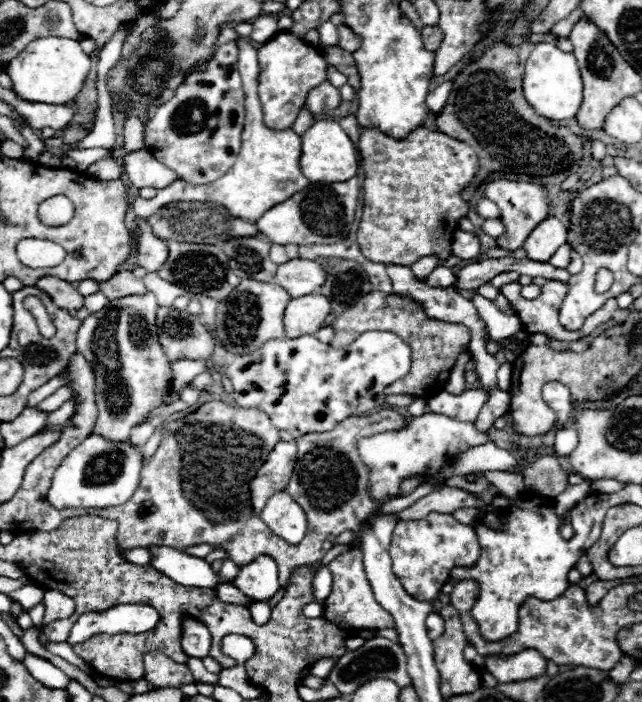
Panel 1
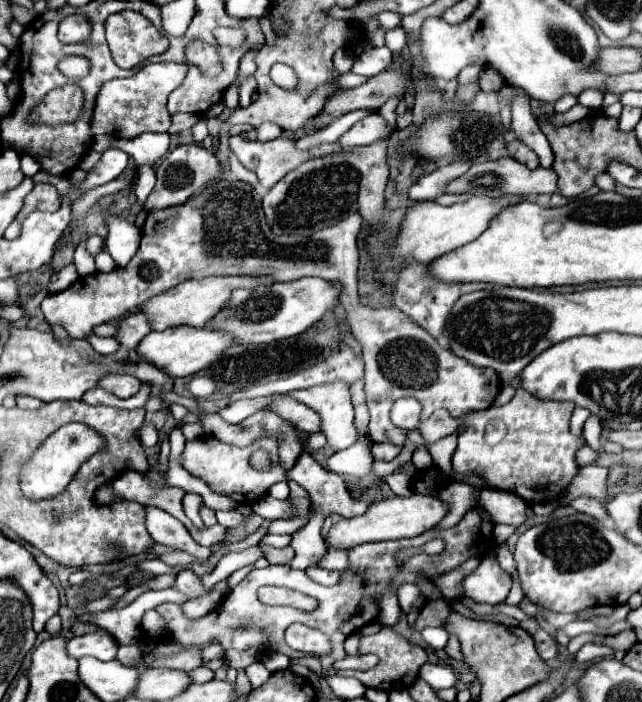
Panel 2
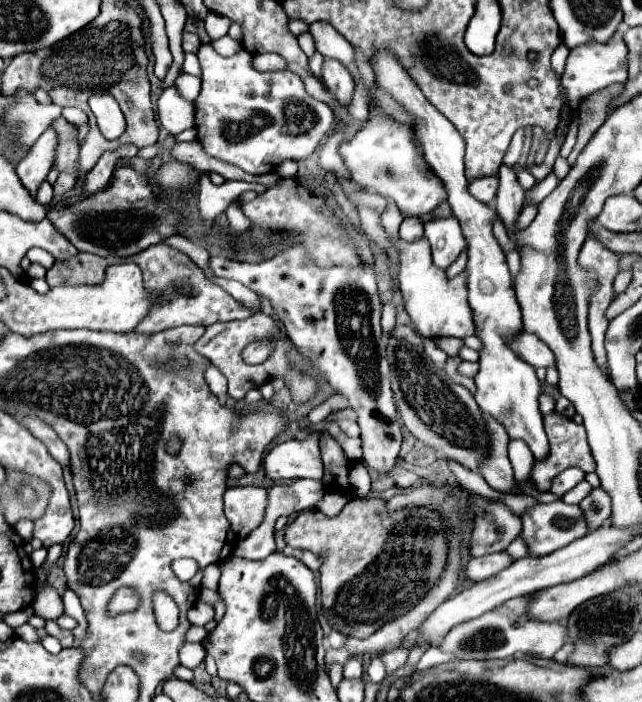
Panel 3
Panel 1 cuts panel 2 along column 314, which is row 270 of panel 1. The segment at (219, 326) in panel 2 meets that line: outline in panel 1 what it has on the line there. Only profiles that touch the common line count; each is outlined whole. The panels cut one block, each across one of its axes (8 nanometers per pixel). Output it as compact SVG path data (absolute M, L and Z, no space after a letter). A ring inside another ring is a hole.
M294 258L286 264L280 264L274 278L274 282L282 286L292 298L314 294L320 288L320 284L324 284L324 280L326 274L320 268L320 264L304 258Z

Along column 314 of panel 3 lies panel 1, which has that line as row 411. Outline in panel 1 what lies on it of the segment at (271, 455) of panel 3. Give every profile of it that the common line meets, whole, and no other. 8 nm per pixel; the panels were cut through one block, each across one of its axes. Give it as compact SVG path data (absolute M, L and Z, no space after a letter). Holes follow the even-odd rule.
M466 390L462 396L452 396L448 392L440 392L438 396L428 400L428 408L432 412L456 416L458 420L476 420L480 408L488 400L488 390Z

